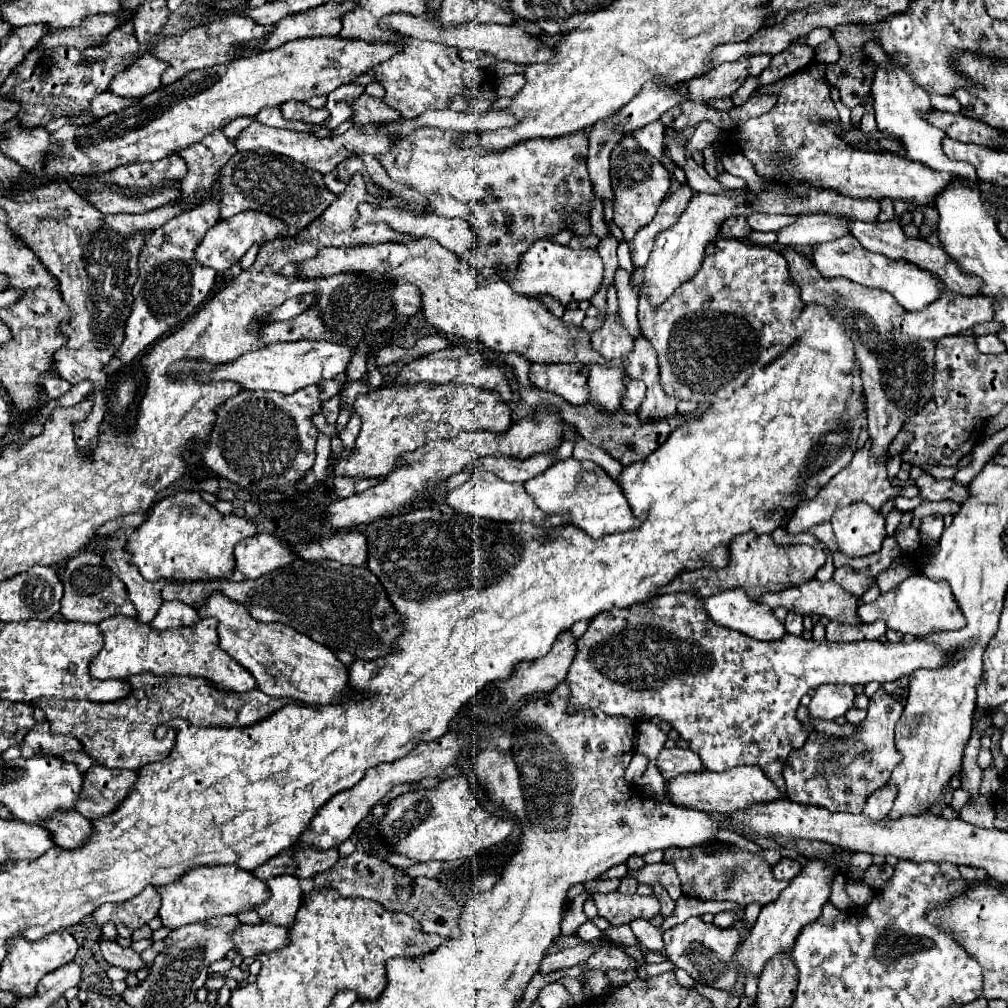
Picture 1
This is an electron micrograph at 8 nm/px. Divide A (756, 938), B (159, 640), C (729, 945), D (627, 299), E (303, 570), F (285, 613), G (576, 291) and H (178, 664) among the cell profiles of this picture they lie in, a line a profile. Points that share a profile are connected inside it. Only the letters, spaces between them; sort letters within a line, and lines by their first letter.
A
B H
C
D
E F
G

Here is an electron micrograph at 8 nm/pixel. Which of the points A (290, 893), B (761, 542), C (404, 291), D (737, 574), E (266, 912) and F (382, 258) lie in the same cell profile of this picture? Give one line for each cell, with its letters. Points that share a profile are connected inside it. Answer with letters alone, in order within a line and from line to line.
A E
B D
C
F

